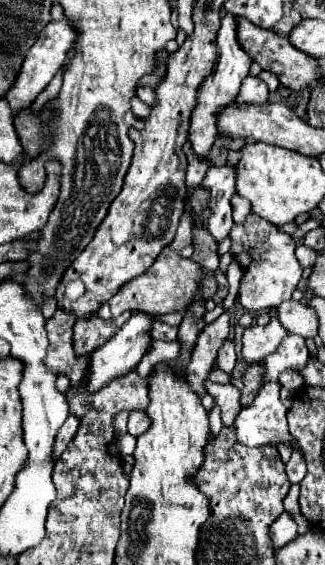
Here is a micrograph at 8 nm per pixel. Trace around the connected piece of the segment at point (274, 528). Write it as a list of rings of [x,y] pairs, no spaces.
[[[284,511],[272,525],[270,525],[270,537],[272,537],[272,545],[276,547],[284,547],[286,543],[290,543],[290,539],[294,539],[298,535],[296,531],[296,523],[294,519]]]

